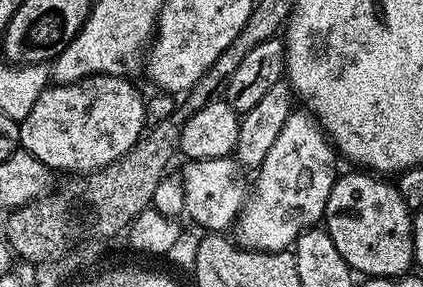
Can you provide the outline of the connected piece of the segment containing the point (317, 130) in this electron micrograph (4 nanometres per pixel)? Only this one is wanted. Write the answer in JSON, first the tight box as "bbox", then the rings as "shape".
{"bbox":[234,110,338,252],"shape":[[[293,110],[279,131],[278,138],[267,151],[265,160],[255,169],[256,185],[251,185],[250,195],[234,225],[235,243],[252,252],[282,252],[291,249],[300,235],[323,221],[326,202],[338,175],[336,160],[338,161],[338,153],[332,147],[327,132],[321,128],[319,120],[307,110]]]}

